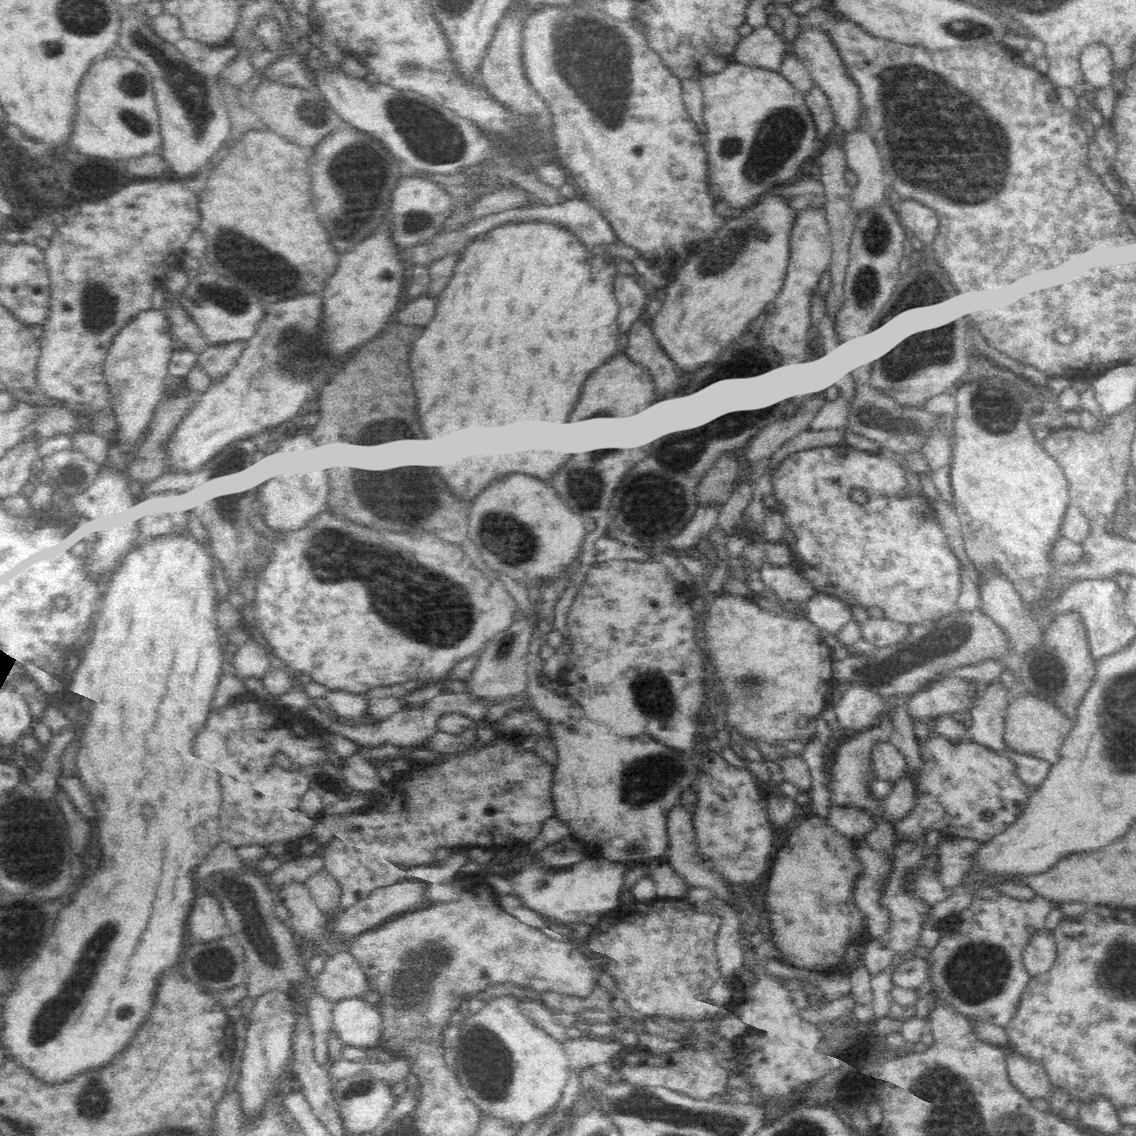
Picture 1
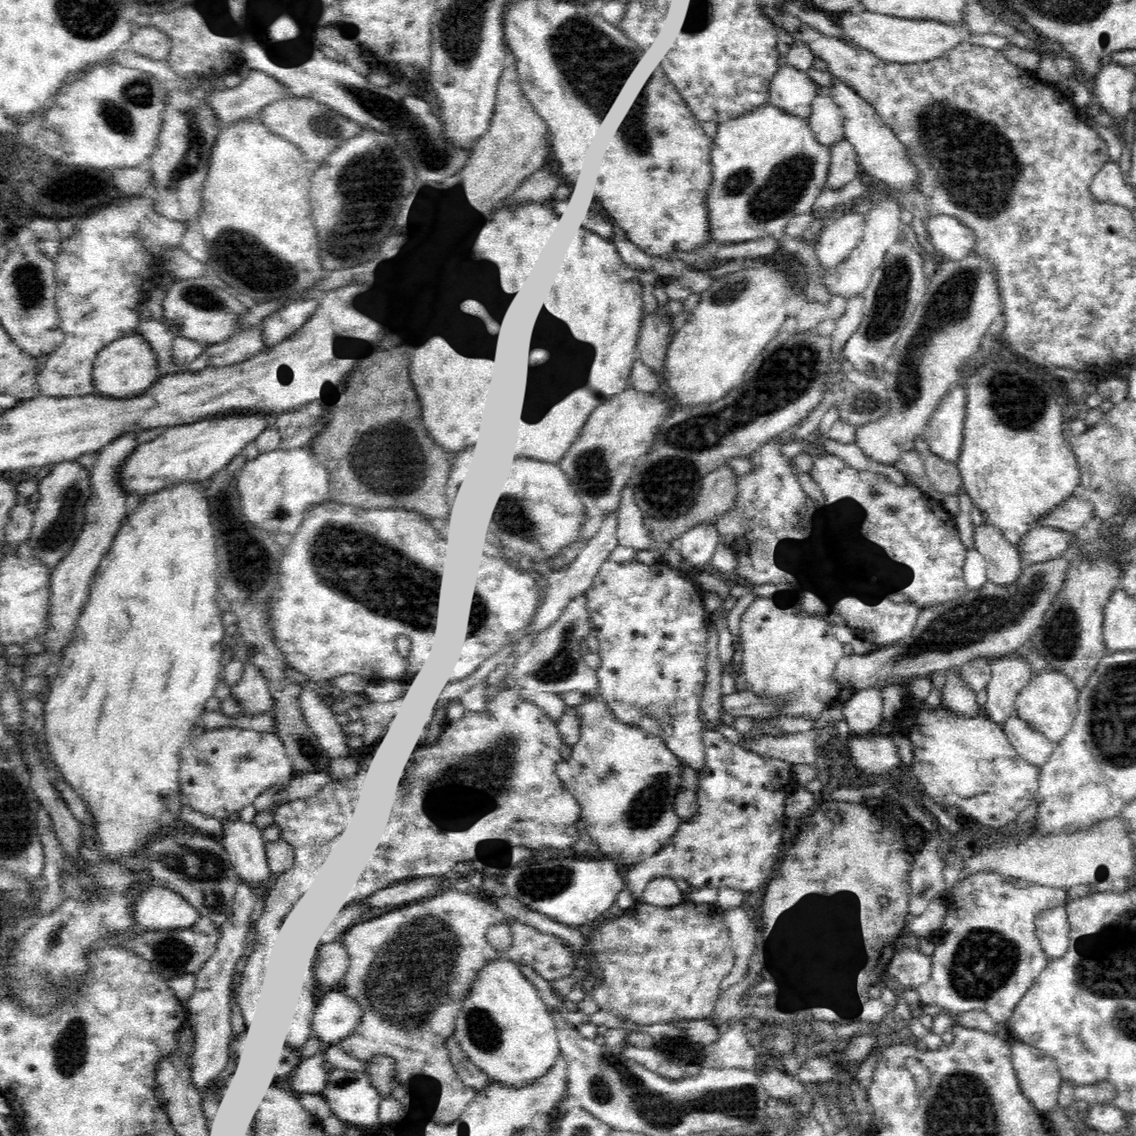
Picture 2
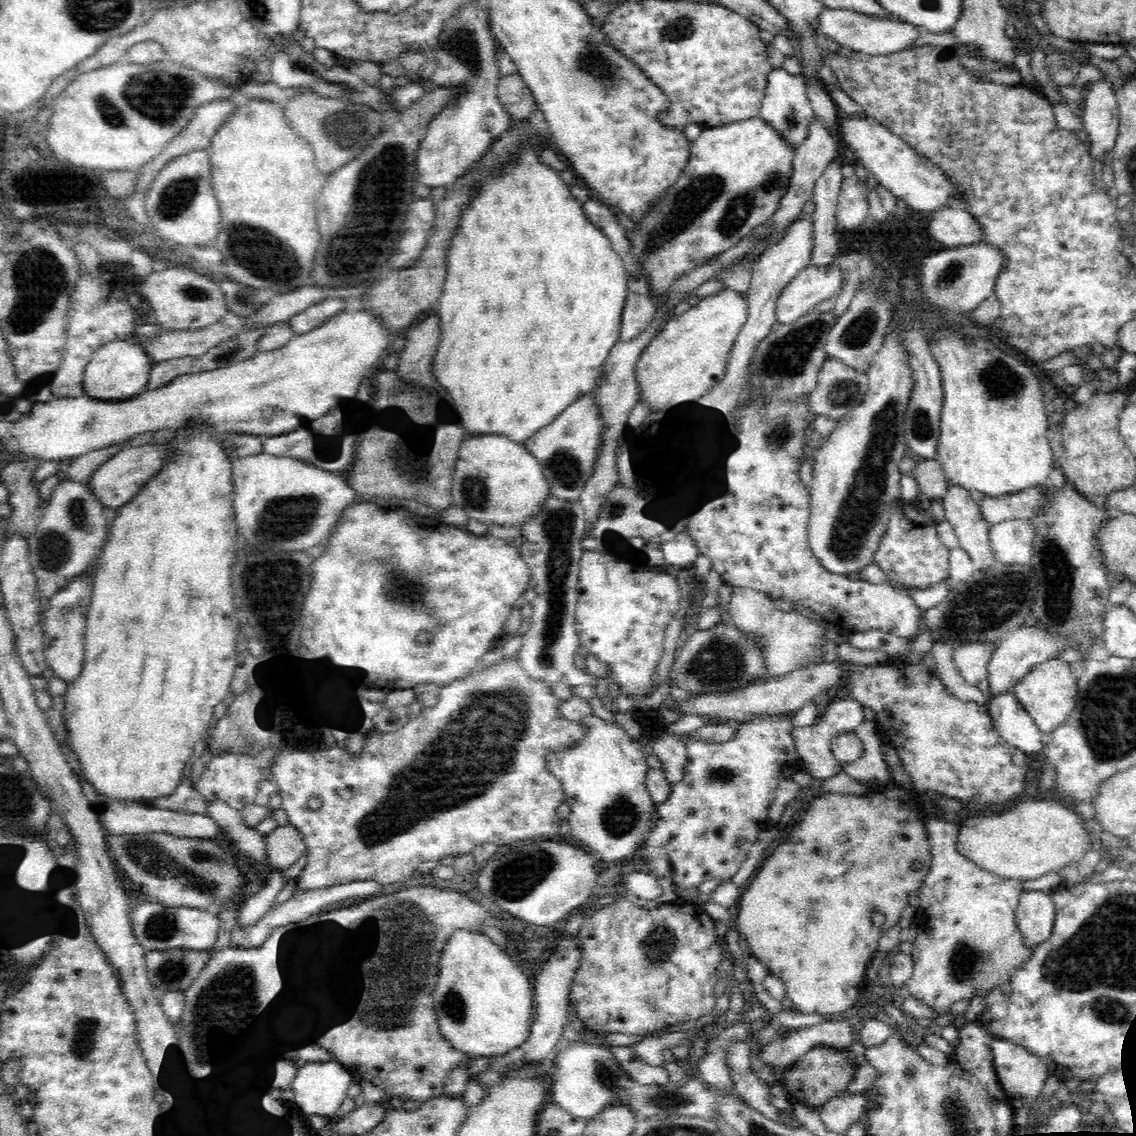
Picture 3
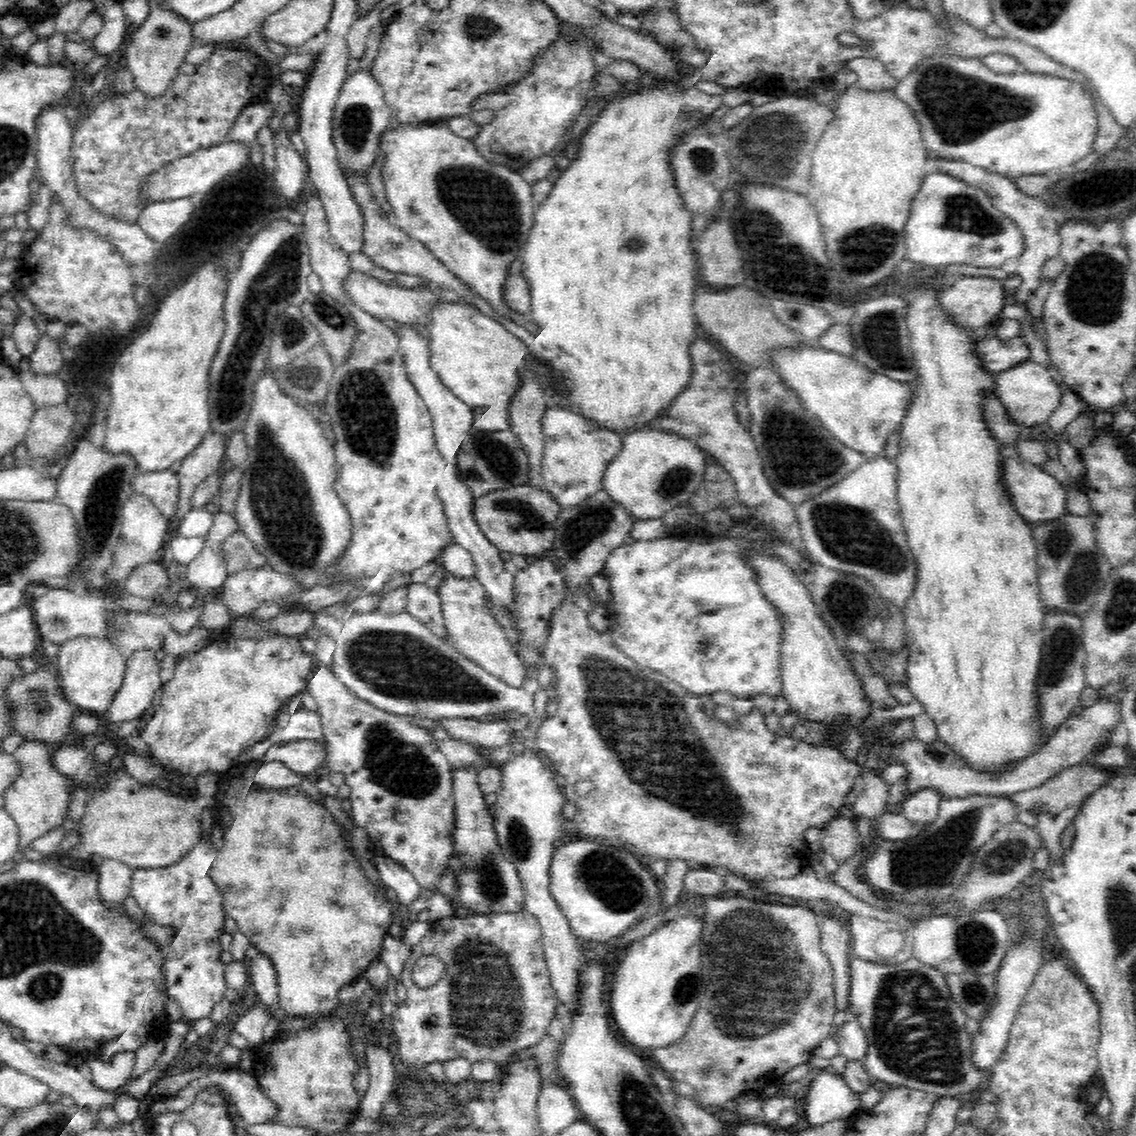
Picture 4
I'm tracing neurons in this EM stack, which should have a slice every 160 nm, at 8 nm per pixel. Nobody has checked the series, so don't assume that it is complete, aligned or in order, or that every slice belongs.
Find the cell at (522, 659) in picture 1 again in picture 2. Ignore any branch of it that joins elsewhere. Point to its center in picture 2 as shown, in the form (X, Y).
(562, 587)

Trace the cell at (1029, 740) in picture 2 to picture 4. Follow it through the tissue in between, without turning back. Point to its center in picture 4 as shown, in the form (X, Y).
(141, 680)

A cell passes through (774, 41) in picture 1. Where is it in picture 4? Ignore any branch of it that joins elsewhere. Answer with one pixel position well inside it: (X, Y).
(359, 114)

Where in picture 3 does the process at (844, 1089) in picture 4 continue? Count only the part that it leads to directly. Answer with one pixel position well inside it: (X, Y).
(320, 1088)

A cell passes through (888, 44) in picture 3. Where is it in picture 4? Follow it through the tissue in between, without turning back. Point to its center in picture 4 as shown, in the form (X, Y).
(303, 17)

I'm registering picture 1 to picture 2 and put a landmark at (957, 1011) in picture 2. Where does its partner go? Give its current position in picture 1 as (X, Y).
(939, 1015)

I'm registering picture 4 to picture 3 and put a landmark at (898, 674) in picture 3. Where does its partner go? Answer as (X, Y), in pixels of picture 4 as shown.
(243, 663)

